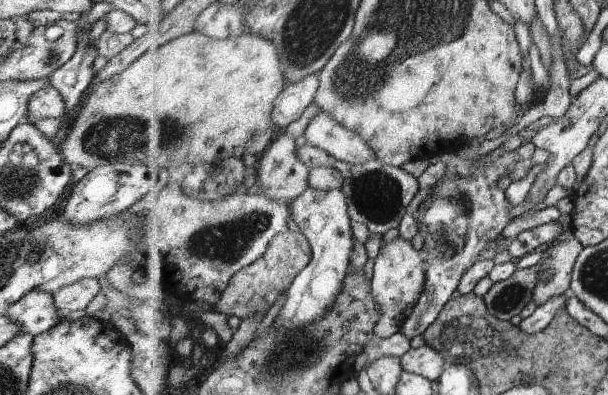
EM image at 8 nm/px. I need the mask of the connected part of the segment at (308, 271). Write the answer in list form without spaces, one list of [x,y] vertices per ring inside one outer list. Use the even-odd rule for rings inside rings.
[[[309,187],[289,204],[292,211],[292,225],[307,236],[312,247],[312,258],[311,263],[297,275],[289,288],[286,302],[272,330],[277,327],[293,329],[297,325],[312,321],[317,323],[331,311],[344,290],[344,281],[352,265],[353,246],[355,246],[347,197],[341,189],[318,190]]]

